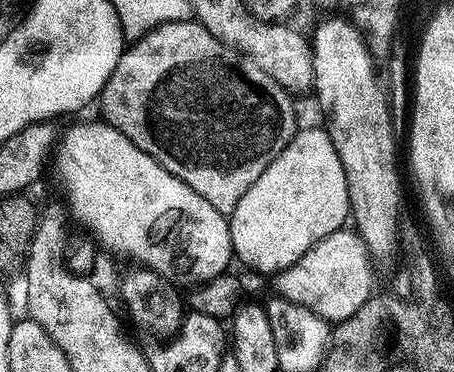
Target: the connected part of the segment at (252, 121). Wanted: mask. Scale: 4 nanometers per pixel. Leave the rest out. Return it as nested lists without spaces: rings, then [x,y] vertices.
[[[190,18],[170,24],[160,24],[155,30],[130,43],[126,47],[125,53],[119,58],[111,78],[105,83],[105,89],[102,90],[99,97],[101,112],[105,115],[102,116],[104,123],[110,124],[112,128],[119,130],[127,138],[131,138],[131,142],[135,142],[135,146],[139,146],[139,150],[151,154],[151,158],[155,158],[168,172],[175,174],[175,178],[179,178],[187,186],[191,186],[191,190],[195,190],[195,194],[199,194],[204,200],[211,202],[211,206],[215,206],[215,210],[230,208],[233,212],[239,198],[243,198],[243,194],[247,194],[247,190],[251,190],[251,186],[255,186],[255,182],[259,182],[259,176],[267,170],[267,166],[271,166],[271,162],[275,162],[275,158],[279,158],[279,154],[283,154],[285,147],[291,143],[299,131],[297,112],[293,109],[292,98],[289,97],[292,95],[280,84],[276,84],[261,69],[260,63],[253,62],[250,63],[253,64],[250,68],[245,68],[244,62],[246,63],[242,53],[219,38],[215,38],[215,34],[208,32],[202,24],[197,23],[196,19]]]

